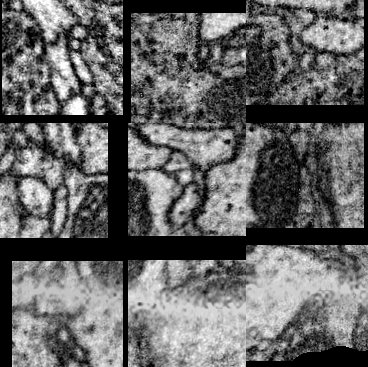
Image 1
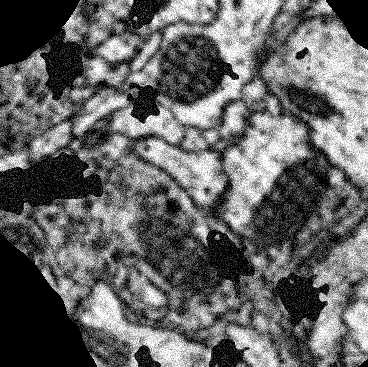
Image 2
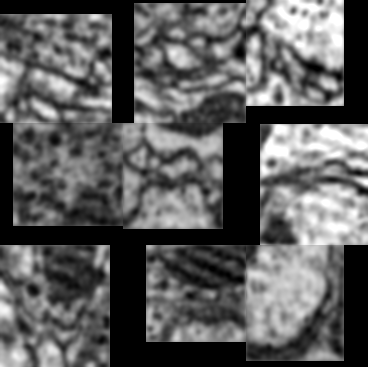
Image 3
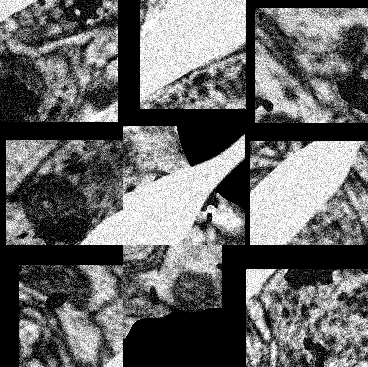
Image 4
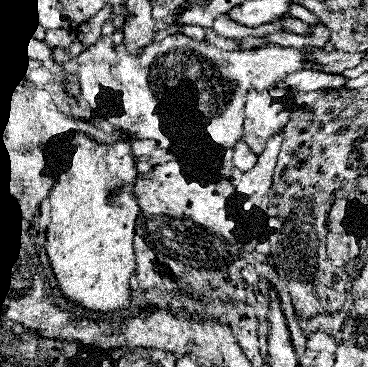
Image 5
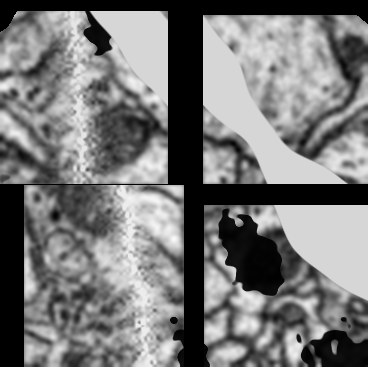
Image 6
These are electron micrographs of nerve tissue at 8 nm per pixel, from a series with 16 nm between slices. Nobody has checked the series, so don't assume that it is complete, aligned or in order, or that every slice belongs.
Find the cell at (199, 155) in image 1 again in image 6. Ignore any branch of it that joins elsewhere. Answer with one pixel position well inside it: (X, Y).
(158, 214)

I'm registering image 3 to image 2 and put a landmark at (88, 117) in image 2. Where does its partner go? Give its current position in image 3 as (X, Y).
(95, 99)

